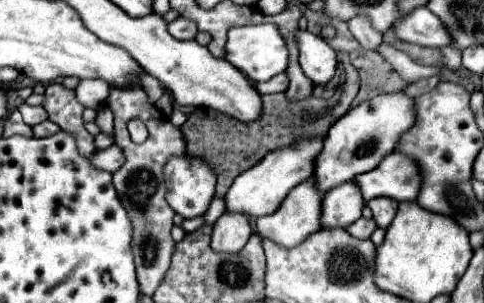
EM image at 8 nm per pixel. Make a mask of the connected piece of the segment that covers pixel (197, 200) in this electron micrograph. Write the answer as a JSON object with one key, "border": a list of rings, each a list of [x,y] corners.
{"border":[[[172,157],[166,163],[166,189],[168,205],[192,219],[204,215],[214,199],[214,173],[200,157]]]}

